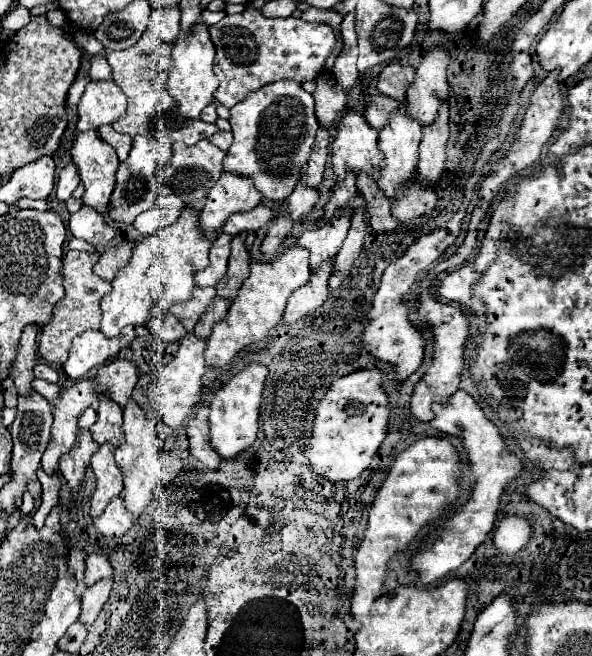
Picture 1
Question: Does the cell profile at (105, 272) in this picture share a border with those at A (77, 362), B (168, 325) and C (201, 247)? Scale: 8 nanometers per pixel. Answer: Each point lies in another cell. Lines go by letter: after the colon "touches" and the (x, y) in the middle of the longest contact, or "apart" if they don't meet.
A: apart
B: apart
C: touches (126, 264)

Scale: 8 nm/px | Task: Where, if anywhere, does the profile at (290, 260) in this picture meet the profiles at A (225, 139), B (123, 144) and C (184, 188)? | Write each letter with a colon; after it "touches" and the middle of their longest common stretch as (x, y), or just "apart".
A: apart
B: apart
C: apart

